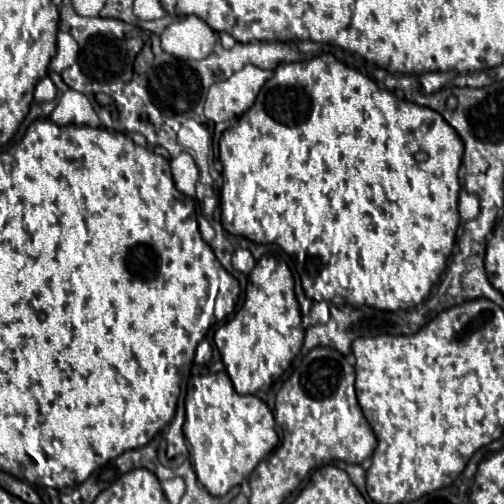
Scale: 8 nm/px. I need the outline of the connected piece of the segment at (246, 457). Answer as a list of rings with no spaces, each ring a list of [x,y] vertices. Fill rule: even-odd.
[[[224,371],[196,377],[188,385],[184,435],[192,445],[192,463],[198,481],[214,497],[226,495],[232,487],[248,479],[256,465],[272,453],[280,441],[268,405],[254,395],[236,393]]]

